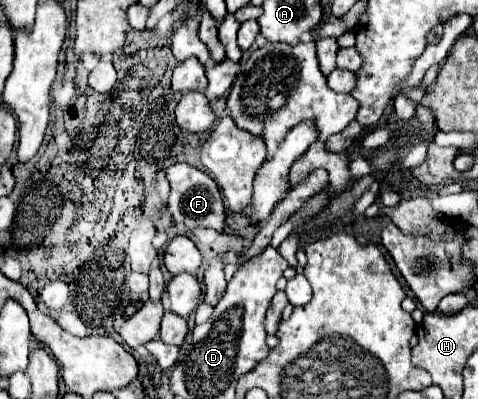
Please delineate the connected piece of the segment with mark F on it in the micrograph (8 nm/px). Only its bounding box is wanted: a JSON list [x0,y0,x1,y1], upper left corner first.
[168,163,226,231]

